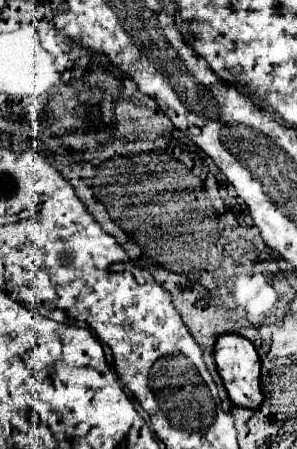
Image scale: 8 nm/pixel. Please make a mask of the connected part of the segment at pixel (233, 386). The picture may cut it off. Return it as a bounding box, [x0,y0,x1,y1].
[215,335,265,411]

